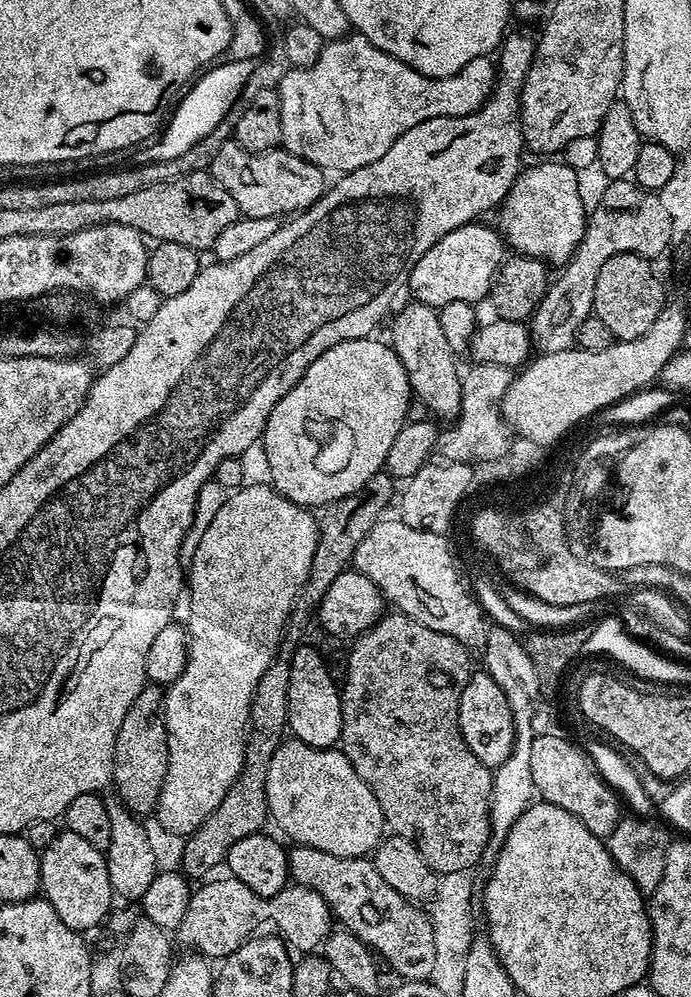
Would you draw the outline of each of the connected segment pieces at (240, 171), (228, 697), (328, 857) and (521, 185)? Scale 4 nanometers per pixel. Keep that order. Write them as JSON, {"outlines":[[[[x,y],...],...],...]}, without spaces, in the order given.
{"outlines":[[[[235,139],[227,140],[218,149],[218,154],[214,154],[210,171],[218,186],[222,186],[222,190],[226,190],[230,198],[234,198],[241,217],[288,218],[309,208],[326,191],[324,169],[290,154],[283,146],[265,152],[251,152],[242,150]]],[[[264,484],[241,486],[229,495],[226,506],[214,514],[206,534],[195,541],[192,565],[186,568],[188,660],[174,690],[164,698],[168,721],[168,769],[154,816],[168,832],[187,838],[214,814],[226,790],[244,768],[244,747],[252,718],[254,690],[276,659],[292,614],[296,595],[308,580],[318,520],[309,509],[290,502],[281,492]]],[[[296,846],[288,854],[288,871],[295,883],[304,887],[310,887],[329,904],[333,917],[340,920],[345,929],[356,935],[362,943],[367,944],[369,949],[381,961],[383,959],[394,971],[405,981],[428,980],[434,969],[434,930],[431,929],[431,921],[428,919],[427,911],[408,900],[394,886],[386,886],[382,882],[382,874],[373,866],[371,859],[363,856],[354,858],[342,858],[334,854],[326,854],[322,850]]],[[[548,158],[545,164],[532,164],[517,176],[504,199],[498,231],[507,247],[521,256],[533,256],[549,266],[563,266],[571,260],[582,242],[588,224],[584,200],[580,197],[580,180],[568,164]]]]}

